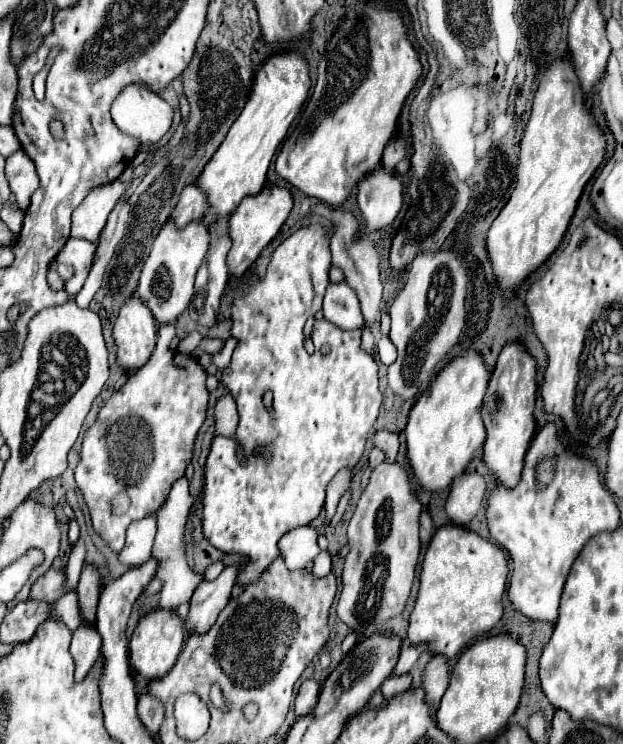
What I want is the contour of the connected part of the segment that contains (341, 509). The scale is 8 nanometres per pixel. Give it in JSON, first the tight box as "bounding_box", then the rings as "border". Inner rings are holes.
{"bounding_box":[330,490,351,525],"border":[[[348,490],[345,492],[345,494],[341,497],[339,503],[338,503],[338,506],[337,506],[337,509],[336,509],[336,513],[335,515],[333,516],[330,524],[331,525],[335,525],[335,524],[338,524],[340,522],[340,520],[342,519],[346,509],[347,509],[347,506],[350,502],[350,499],[351,499],[351,491]]]}

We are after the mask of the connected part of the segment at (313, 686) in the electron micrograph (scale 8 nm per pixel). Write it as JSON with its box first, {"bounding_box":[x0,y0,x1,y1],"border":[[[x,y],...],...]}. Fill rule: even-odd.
{"bounding_box":[296,680,320,716],"border":[[[316,680],[302,682],[300,692],[298,692],[298,712],[296,712],[296,716],[306,716],[314,710],[318,692],[320,692],[320,684],[316,684]]]}

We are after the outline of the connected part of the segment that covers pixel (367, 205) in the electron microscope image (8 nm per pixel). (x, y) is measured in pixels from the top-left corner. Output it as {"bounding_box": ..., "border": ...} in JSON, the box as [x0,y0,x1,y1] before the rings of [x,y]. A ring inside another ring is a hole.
{"bounding_box":[358,166,402,230],"border":[[[382,166],[358,182],[358,208],[368,230],[380,230],[392,224],[402,208],[402,182]]]}

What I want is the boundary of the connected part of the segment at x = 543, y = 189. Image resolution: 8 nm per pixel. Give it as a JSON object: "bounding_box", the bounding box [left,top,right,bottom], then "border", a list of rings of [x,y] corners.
{"bounding_box":[486,58,606,296],"border":[[[568,58],[554,60],[538,78],[532,114],[520,142],[516,188],[486,238],[492,270],[506,296],[558,248],[578,198],[602,164],[604,154],[606,138],[586,106],[572,62]]]}

